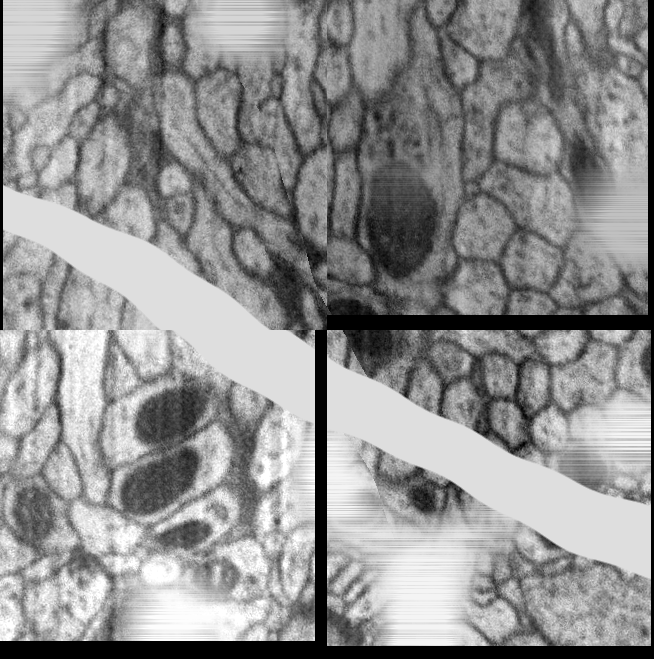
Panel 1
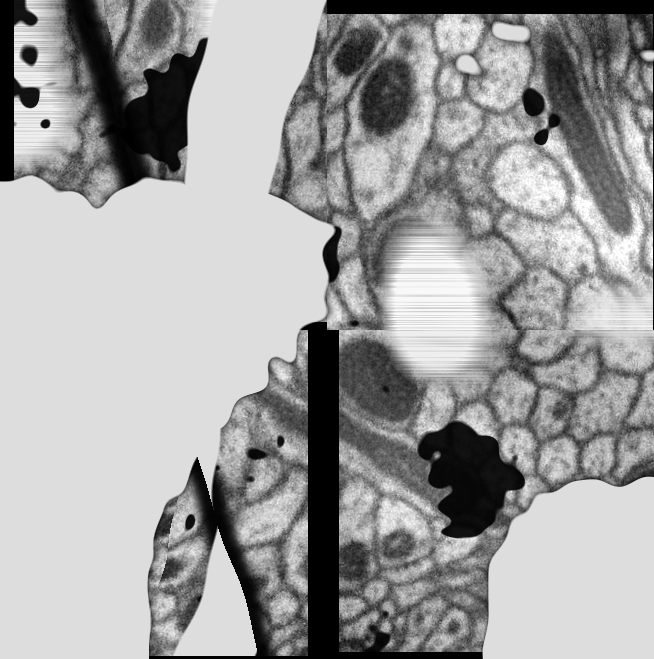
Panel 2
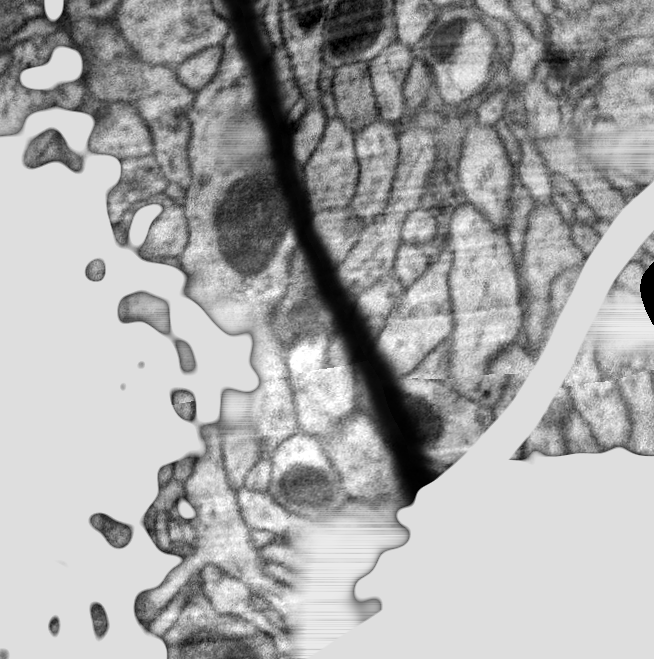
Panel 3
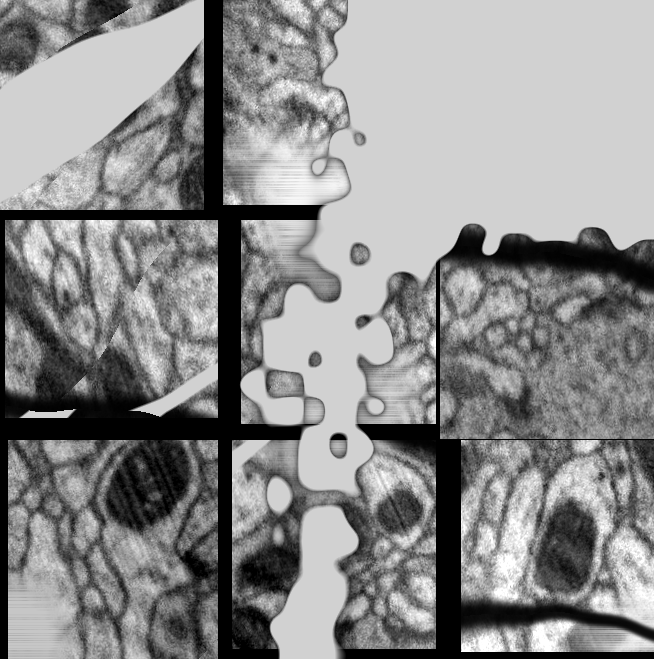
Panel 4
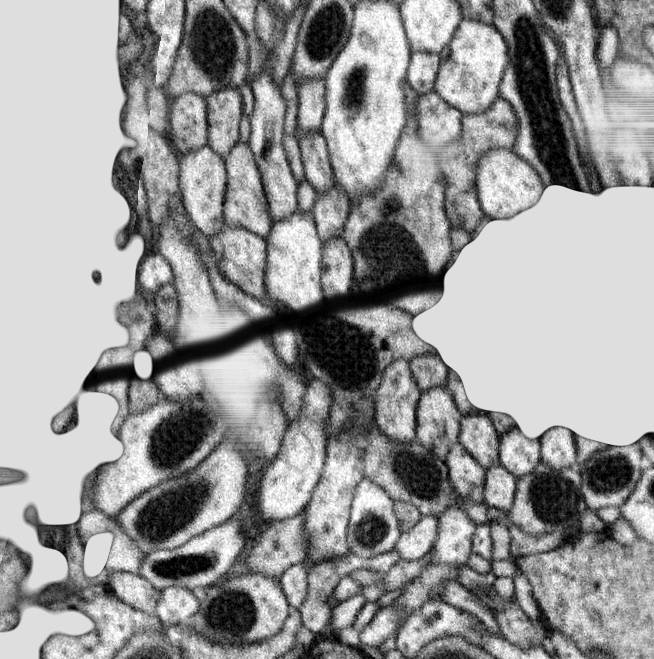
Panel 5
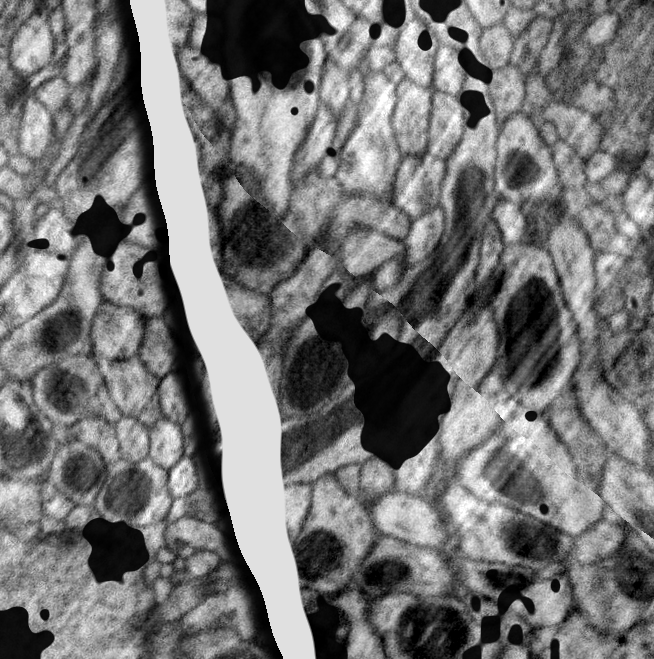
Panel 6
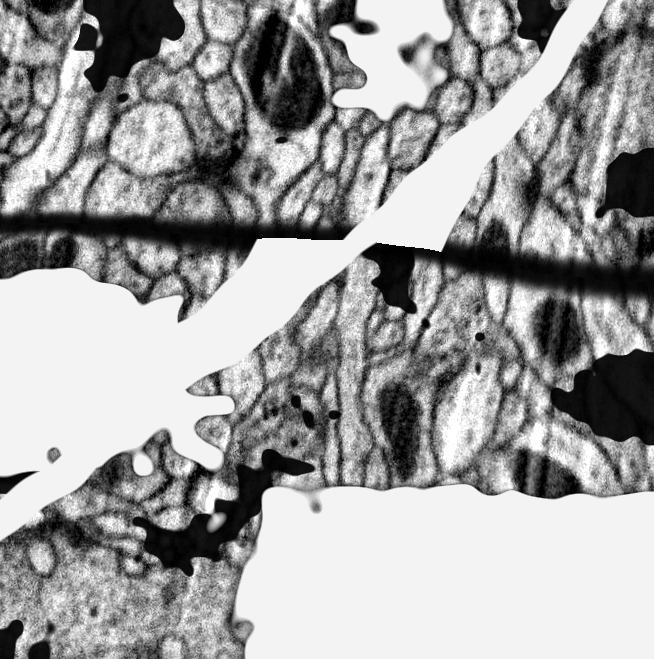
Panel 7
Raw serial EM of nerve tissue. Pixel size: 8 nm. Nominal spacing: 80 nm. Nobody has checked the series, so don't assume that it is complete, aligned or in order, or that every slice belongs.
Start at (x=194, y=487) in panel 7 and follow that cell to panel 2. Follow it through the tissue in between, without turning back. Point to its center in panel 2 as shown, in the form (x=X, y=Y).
(x=460, y=542)

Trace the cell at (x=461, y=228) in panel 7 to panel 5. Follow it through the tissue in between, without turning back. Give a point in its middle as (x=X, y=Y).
(x=240, y=257)

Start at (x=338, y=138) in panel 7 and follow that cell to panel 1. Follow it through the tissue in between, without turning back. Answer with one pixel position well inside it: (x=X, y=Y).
(x=338, y=23)

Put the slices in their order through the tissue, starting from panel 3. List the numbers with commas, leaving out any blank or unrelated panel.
3, 1, 5, 2, 6, 4, 7

